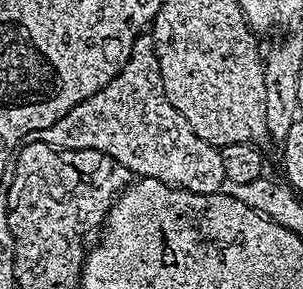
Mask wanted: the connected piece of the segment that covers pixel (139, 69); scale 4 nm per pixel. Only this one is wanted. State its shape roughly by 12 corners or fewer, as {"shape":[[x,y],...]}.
{"shape":[[154,42],[43,129],[193,193],[227,181],[218,149],[171,107]]}

